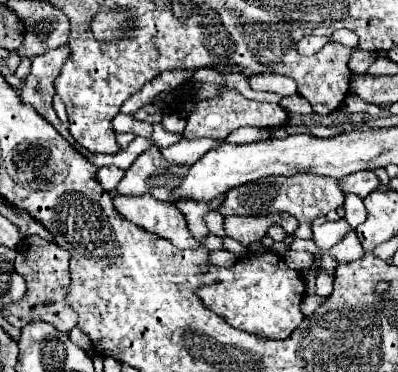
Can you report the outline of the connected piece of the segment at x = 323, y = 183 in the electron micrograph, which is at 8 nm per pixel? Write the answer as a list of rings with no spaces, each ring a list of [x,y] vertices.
[[[297,173],[293,177],[265,177],[261,181],[241,185],[231,189],[225,195],[225,203],[217,209],[221,215],[273,215],[273,213],[291,213],[299,219],[301,225],[309,227],[315,217],[327,215],[331,209],[339,209],[343,205],[343,193],[337,185],[337,179],[325,175]]]

